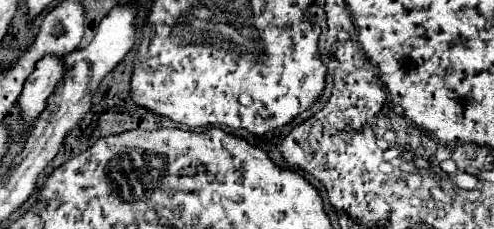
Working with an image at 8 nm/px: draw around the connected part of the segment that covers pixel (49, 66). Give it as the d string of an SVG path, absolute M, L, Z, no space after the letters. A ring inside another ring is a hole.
M45 55L27 77L19 105L27 121L33 121L43 111L49 95L55 91L59 79L65 75L65 55Z

